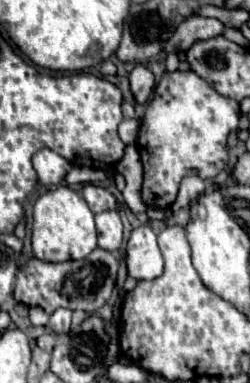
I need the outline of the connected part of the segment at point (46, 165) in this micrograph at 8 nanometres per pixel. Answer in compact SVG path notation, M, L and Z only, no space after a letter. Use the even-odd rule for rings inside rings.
M40 149L32 157L32 165L38 173L38 181L44 185L58 185L64 181L66 173L72 169L72 163L64 159L62 155L50 151L50 149Z

